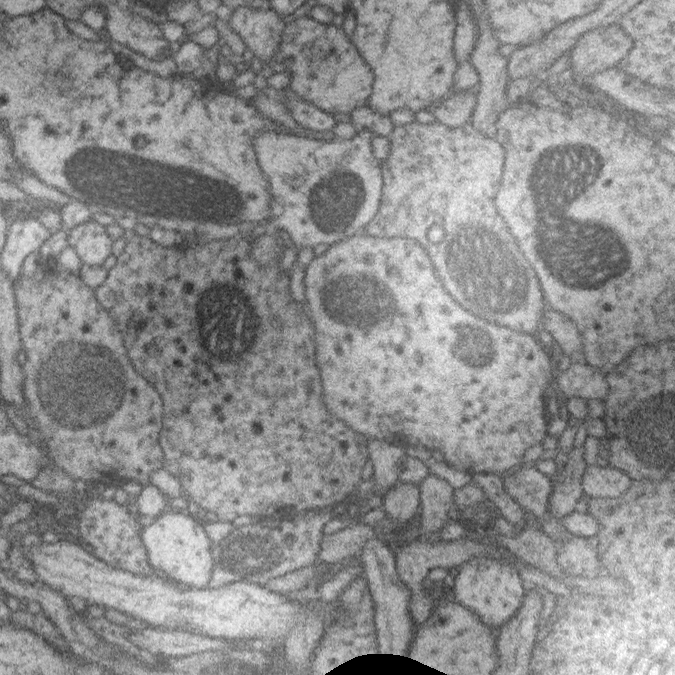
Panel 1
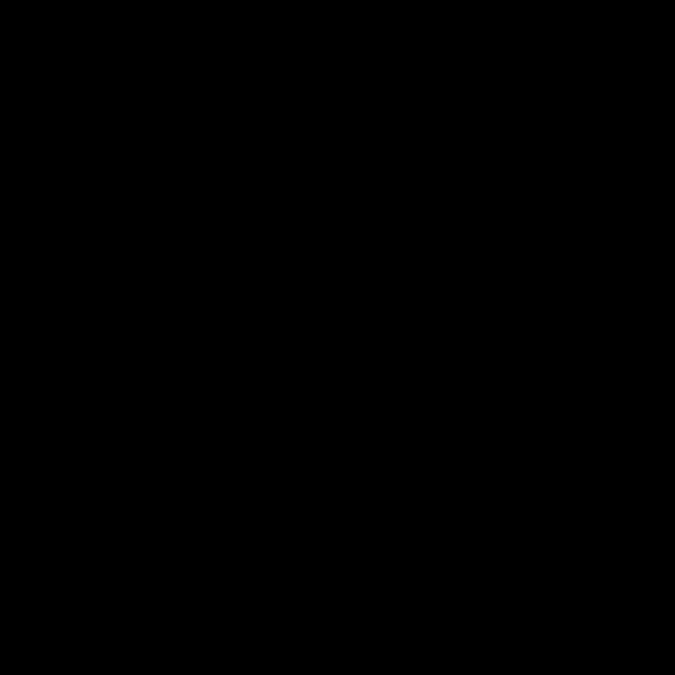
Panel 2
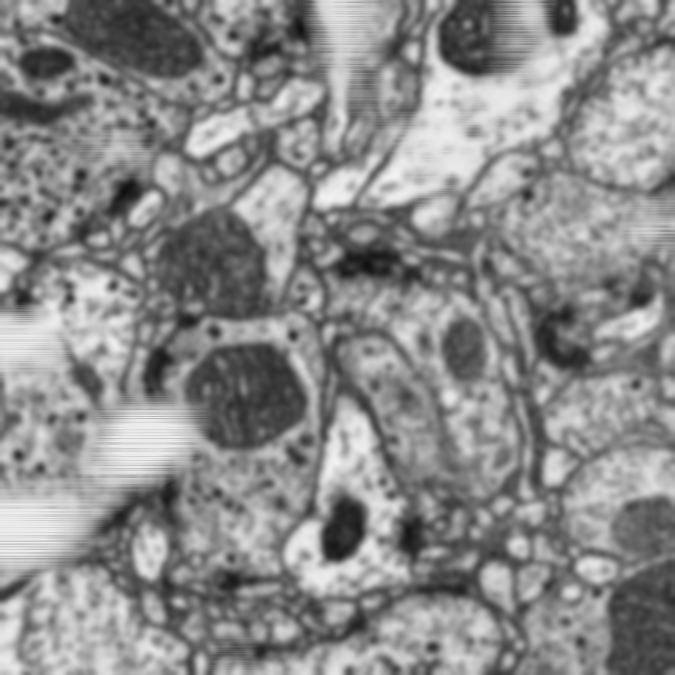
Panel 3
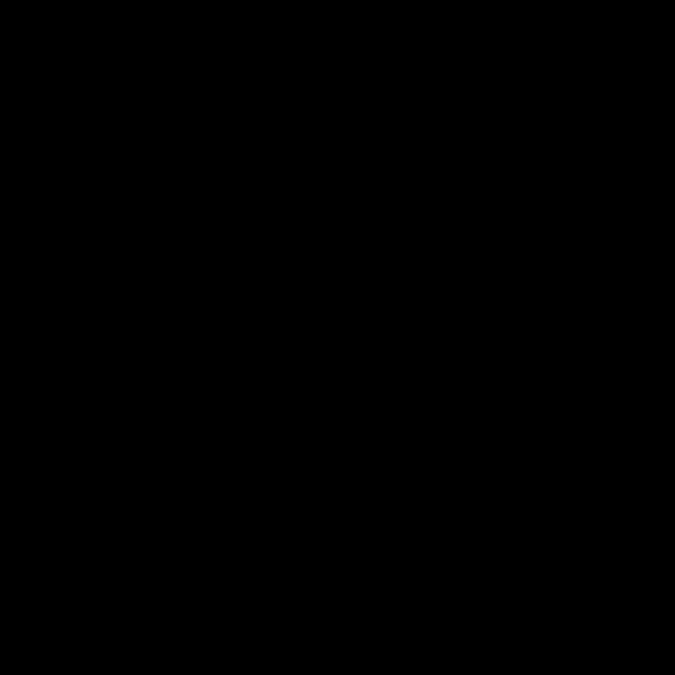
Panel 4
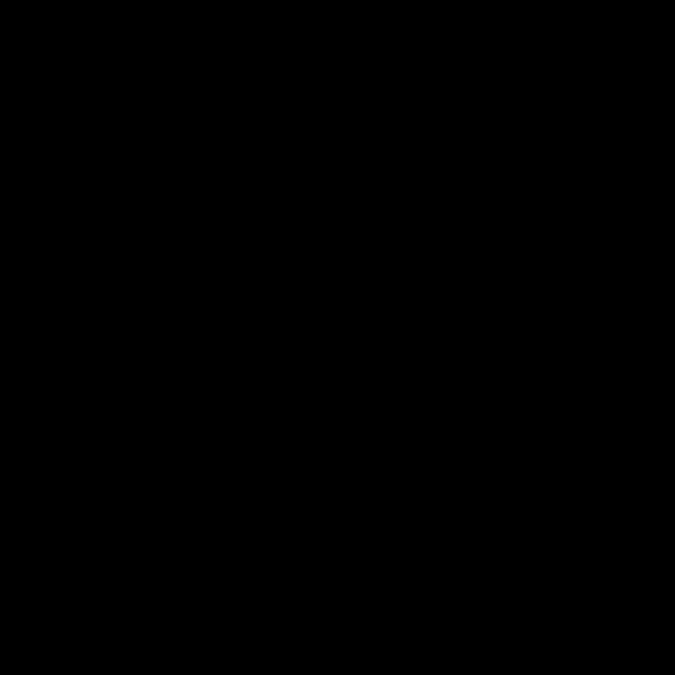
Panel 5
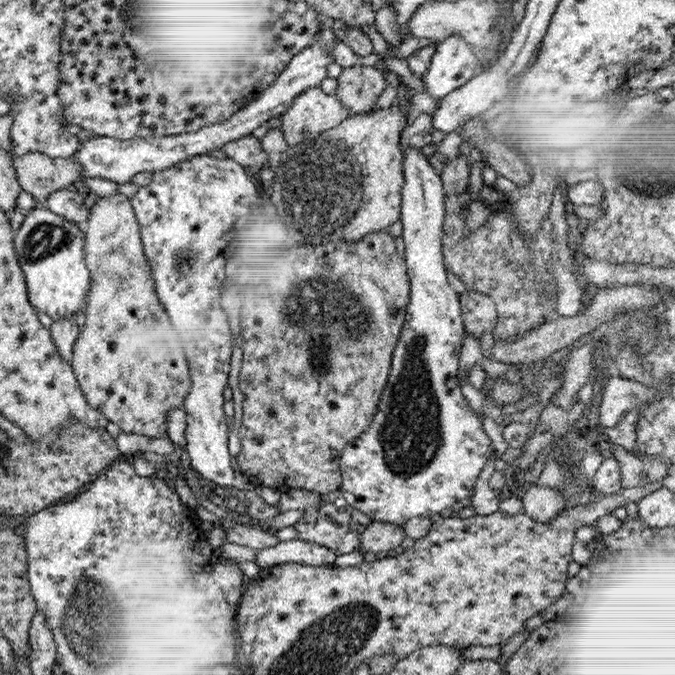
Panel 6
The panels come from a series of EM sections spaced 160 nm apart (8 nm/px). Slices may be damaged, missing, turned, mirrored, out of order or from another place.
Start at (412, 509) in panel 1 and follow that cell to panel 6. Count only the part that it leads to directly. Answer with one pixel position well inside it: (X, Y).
(377, 537)

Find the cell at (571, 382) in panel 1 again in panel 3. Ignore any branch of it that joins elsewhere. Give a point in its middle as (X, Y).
(556, 464)

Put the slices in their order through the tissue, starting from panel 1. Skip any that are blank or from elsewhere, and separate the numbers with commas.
1, 3, 6

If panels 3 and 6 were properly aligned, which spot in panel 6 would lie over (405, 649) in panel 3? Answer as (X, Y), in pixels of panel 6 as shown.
(466, 578)

